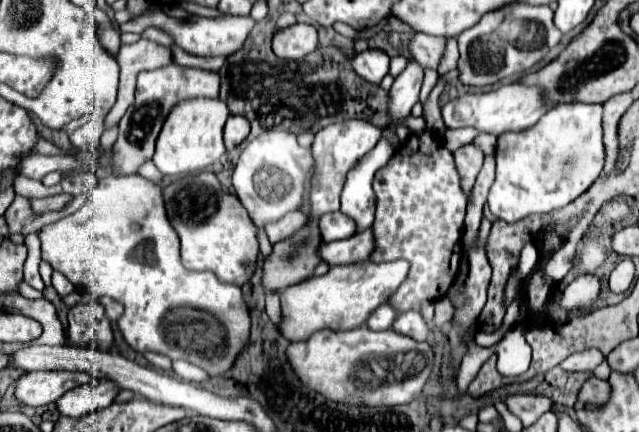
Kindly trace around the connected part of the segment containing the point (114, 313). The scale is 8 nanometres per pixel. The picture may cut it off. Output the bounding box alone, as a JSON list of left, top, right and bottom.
[98,298,122,322]

